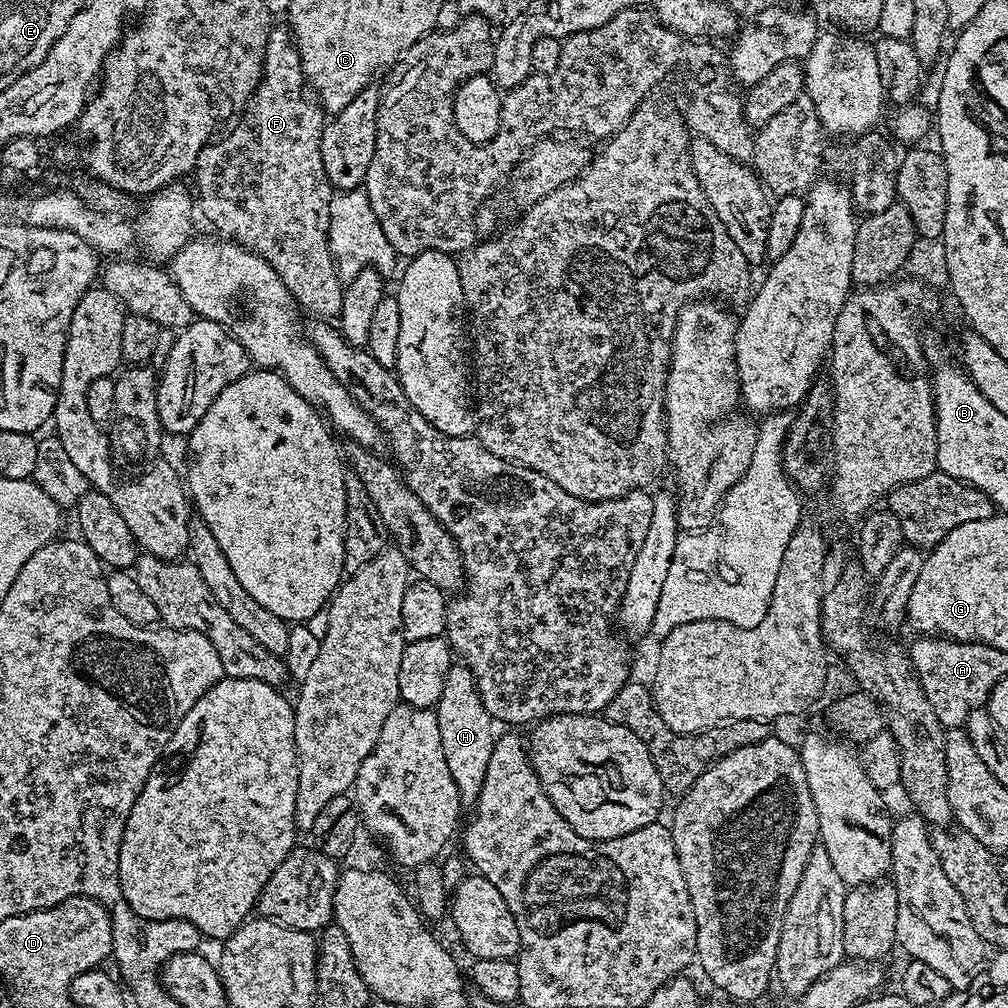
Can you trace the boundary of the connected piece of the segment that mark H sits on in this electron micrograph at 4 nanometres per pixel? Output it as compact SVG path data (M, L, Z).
M453 663L450 674L446 674L446 690L434 709L438 718L438 730L442 738L442 754L446 754L446 766L450 766L450 778L458 786L461 805L475 805L486 778L486 766L490 762L494 743L494 721L476 689L474 674L463 663Z

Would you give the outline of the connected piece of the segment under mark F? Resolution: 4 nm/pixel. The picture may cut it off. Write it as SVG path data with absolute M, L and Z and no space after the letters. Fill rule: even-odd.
M284 26L273 27L266 42L264 69L248 105L239 113L224 137L221 135L213 139L198 154L194 169L194 192L198 197L199 215L201 212L220 231L217 233L221 237L231 238L243 248L249 248L261 256L278 274L278 278L282 278L286 290L290 290L293 300L305 313L312 312L308 314L316 318L336 318L342 310L346 288L338 265L328 249L330 202L334 189L326 178L326 166L322 166L325 123L324 109L306 87L300 55L291 31Z

